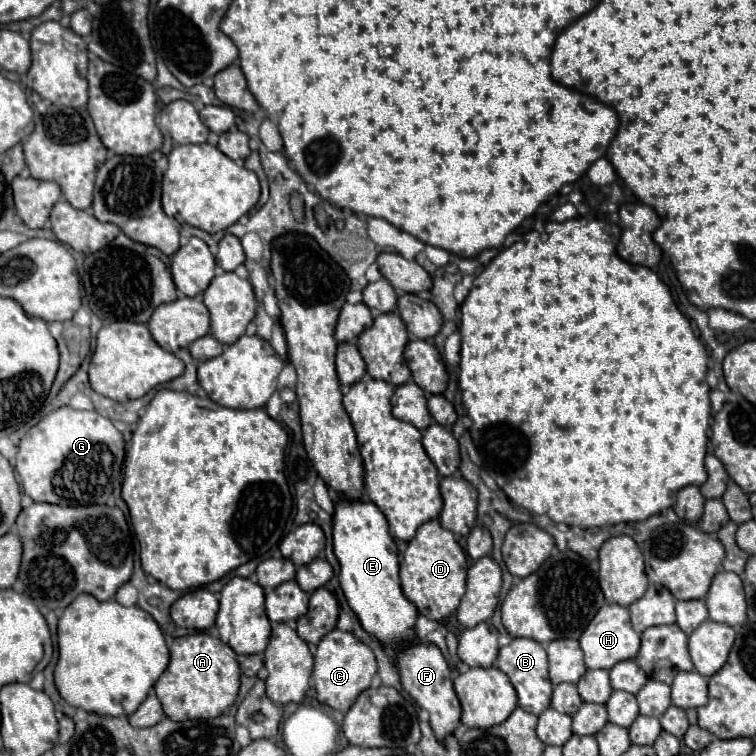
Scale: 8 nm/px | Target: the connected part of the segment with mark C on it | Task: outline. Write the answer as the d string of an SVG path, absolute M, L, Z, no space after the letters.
M334 628L318 642L318 650L314 654L314 672L312 672L314 688L318 692L318 702L328 704L330 708L346 714L348 708L358 698L358 694L370 686L374 674L376 674L374 652L364 642L360 642L352 632L342 632Z

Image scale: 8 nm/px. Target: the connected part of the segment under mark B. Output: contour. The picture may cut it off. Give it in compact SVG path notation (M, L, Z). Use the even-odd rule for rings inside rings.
M514 638L510 644L503 647L499 646L500 652L494 666L500 668L510 678L518 694L518 706L534 716L540 716L550 706L550 694L552 694L552 684L548 680L548 658L544 646L530 638Z

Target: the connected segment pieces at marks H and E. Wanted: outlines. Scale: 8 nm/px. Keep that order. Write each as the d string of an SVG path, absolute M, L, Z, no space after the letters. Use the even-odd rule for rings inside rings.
M604 604L598 614L590 620L586 630L580 636L580 646L584 652L586 668L604 668L610 670L616 662L630 660L640 650L640 634L634 632L630 624L630 614L620 604Z
M338 494L332 514L334 554L340 562L340 586L348 606L356 612L362 628L398 650L400 640L416 640L416 606L402 594L398 578L398 548L388 532L386 516L376 504L366 500L348 500Z

